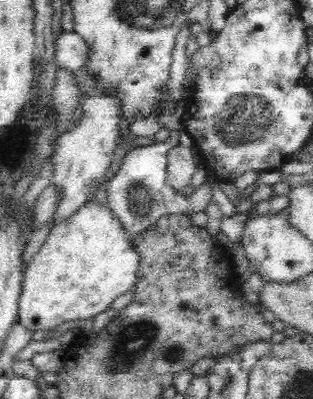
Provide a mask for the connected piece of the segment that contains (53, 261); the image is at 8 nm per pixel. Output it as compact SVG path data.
M103 192L91 197L69 220L50 231L39 252L27 266L16 298L19 320L31 330L47 330L66 320L95 317L111 307L113 301L136 282L140 256L139 251L133 247L132 235L121 218L109 207Z

